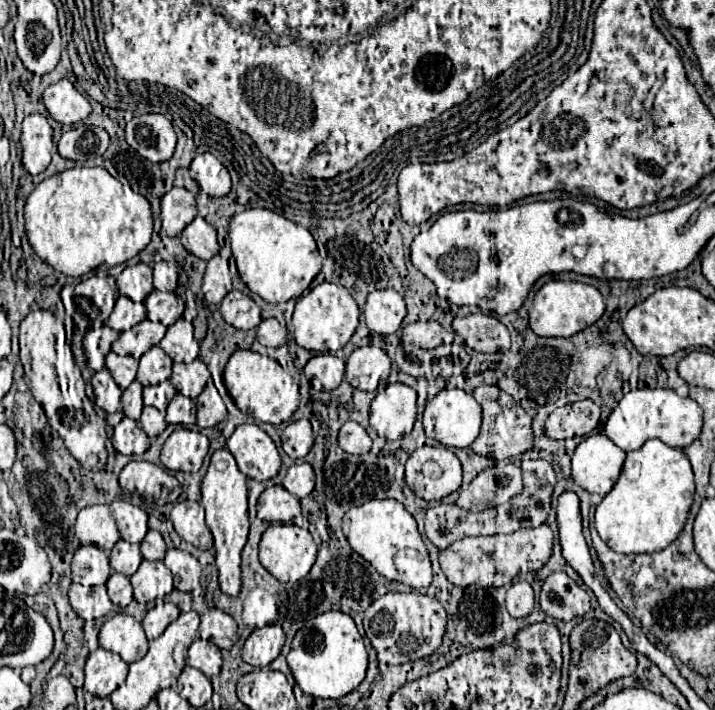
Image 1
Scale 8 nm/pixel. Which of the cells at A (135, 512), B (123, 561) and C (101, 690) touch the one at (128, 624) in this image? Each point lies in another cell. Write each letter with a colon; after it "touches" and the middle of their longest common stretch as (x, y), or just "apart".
A: apart
B: apart
C: touches (116, 653)

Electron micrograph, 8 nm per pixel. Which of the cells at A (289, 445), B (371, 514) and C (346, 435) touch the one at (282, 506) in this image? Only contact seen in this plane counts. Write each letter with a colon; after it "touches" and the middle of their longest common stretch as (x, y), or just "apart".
A: apart
B: apart
C: apart

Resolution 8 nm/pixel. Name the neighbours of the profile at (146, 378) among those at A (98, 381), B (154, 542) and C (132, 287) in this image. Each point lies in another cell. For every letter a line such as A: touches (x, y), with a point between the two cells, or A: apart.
A: apart
B: apart
C: apart

